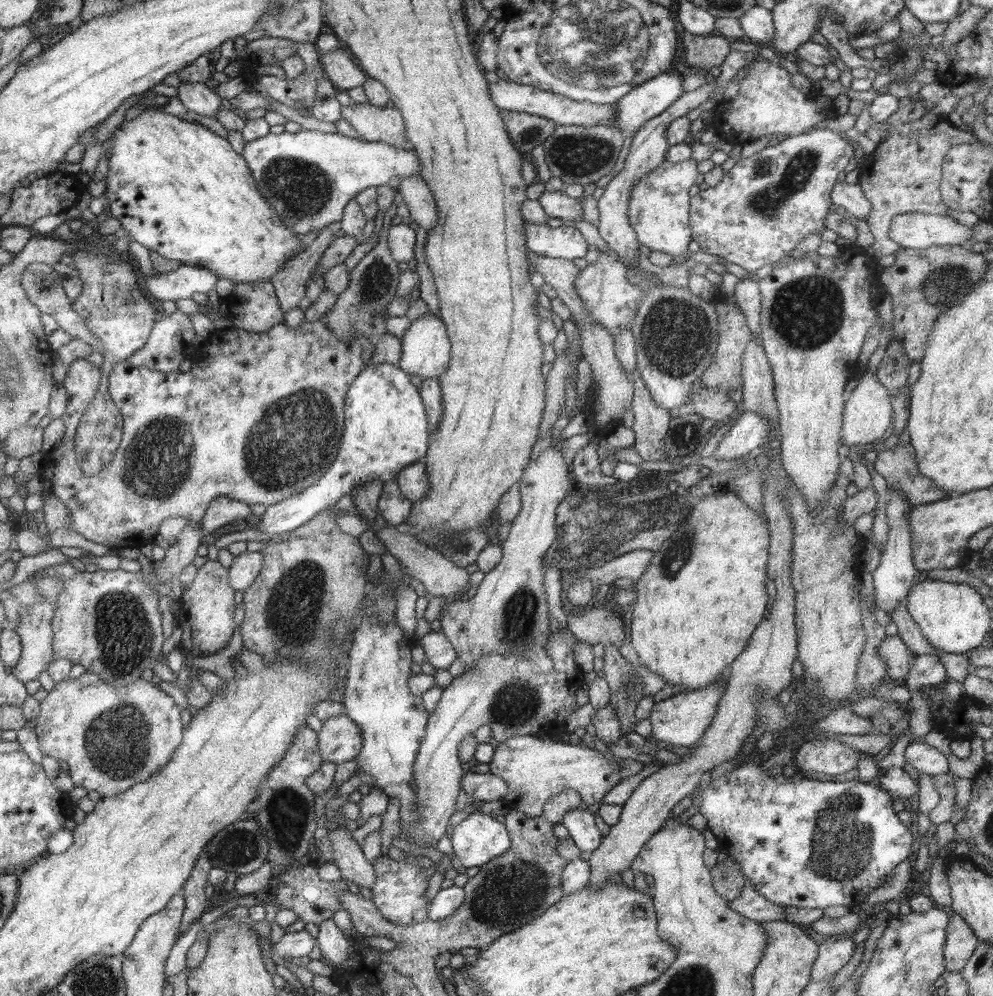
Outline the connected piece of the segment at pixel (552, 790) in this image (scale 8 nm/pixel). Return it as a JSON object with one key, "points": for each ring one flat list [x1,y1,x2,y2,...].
{"points":[[515,736,507,738,498,744,492,760,488,763,490,773,498,776,508,784,508,794,503,798,503,803,510,809,520,810,530,818,540,818,547,801,564,790,576,790,585,806,600,802,614,786,620,782,618,773,620,763,612,759,608,761,591,745,574,745,557,739,540,739,539,736]]}

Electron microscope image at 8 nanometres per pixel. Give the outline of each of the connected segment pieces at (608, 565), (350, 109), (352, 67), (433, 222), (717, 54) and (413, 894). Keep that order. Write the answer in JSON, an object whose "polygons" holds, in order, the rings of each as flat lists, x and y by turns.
{"polygons":[[[633,550,610,562,605,562,602,566,589,568,577,574,576,579,588,580,596,587,608,585,620,578,638,582,646,567,651,563,653,554,651,550]],[[368,103,342,106,342,117,366,142,387,142,404,150,413,150,409,141,405,120,400,110,392,106,379,108]],[[345,47,322,54,319,59,325,76,338,89,350,91,362,87,367,81,367,71,358,64]],[[413,174,400,178,398,190,406,202,409,216,416,224,427,231,438,224,439,214,435,196,422,176]],[[682,32,682,48,686,50,686,66,705,73,712,66,719,67,731,51,731,41,716,32,692,34]],[[408,853,406,862,398,862,398,860,392,860,382,854,371,863,376,872,376,882,371,886,371,901,375,903,384,919,394,925,408,927,425,922,430,918,428,899,425,897,428,878,426,878,426,874,422,874,422,868,416,864,417,858,417,856]]]}

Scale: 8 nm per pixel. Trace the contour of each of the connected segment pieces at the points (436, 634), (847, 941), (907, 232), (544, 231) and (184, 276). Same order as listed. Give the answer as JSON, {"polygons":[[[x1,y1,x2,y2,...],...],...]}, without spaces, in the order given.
{"polygons":[[[431,631,418,639,425,652,425,661,436,669,448,670,450,664,459,658,455,646,441,631]],[[854,935,824,942,819,946,819,956,811,970,811,980,824,980,836,974,848,964,854,950]],[[951,213,899,214,891,225,891,239,904,248,924,250,935,246,970,248,968,241,974,234,974,226,964,226]],[[526,222,527,248,538,255,574,260,584,258,588,242,574,226,552,228,546,224]],[[182,265,177,269,145,276,144,286,150,296,162,301,192,299,196,292,207,293,216,286,218,276,203,266]]]}

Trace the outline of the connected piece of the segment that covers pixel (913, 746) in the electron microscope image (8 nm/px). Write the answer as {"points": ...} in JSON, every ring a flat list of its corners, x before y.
{"points":[[925,741,910,742,905,749,904,756,906,764,916,768,919,773,935,775,949,771,946,755]]}

